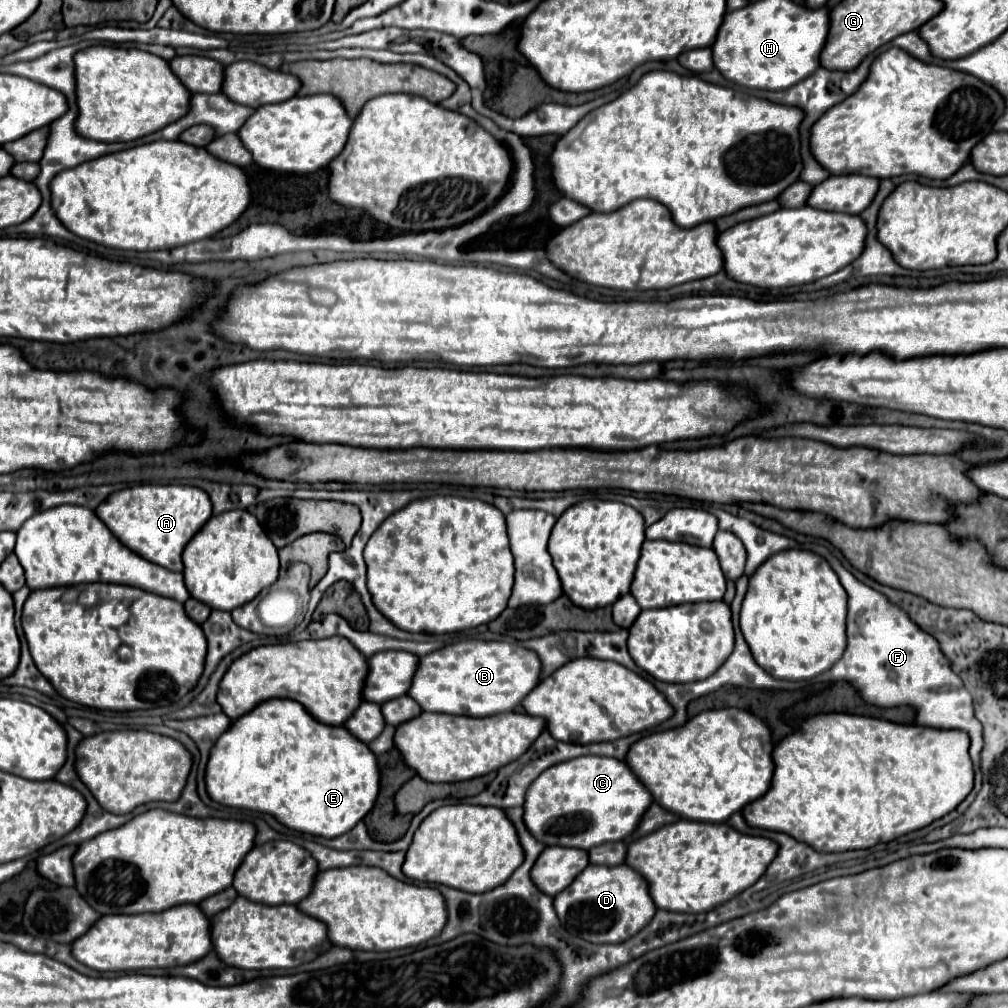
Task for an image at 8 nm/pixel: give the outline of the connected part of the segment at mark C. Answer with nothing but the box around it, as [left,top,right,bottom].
[523,755,651,849]

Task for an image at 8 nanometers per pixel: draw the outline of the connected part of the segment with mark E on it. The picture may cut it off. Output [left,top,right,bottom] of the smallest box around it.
[205,699,379,837]

